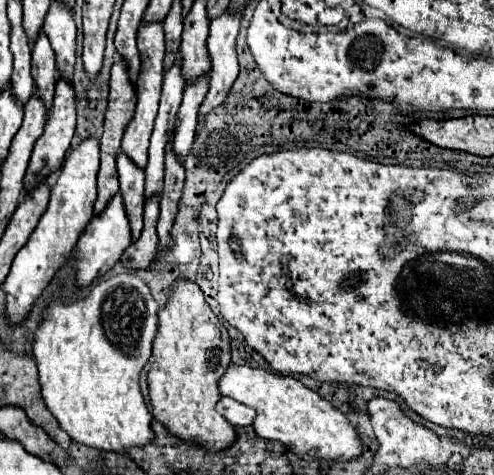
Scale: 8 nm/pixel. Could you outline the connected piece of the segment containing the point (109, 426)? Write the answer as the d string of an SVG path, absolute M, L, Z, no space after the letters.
M119 274L97 284L91 290L91 298L85 300L67 302L55 296L51 306L45 310L45 318L35 332L33 344L41 394L45 406L73 442L95 450L123 454L129 448L145 446L155 438L151 428L153 416L139 390L139 374L151 356L151 344L157 334L157 312L159 306L147 284L135 274Z

